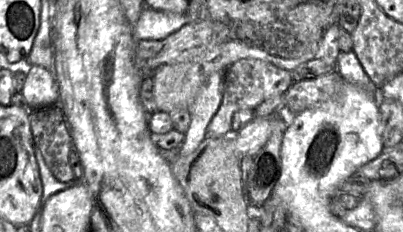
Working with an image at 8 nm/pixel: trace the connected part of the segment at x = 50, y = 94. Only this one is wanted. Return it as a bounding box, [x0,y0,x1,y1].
[22,66,60,110]

